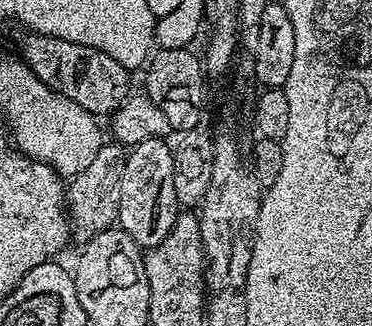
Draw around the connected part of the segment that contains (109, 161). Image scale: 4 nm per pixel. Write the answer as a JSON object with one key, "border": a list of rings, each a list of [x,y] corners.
{"border":[[[116,143],[108,144],[102,144],[97,154],[89,158],[87,167],[83,167],[83,171],[76,174],[67,185],[67,216],[71,222],[71,233],[81,243],[90,241],[95,234],[117,225],[121,168],[125,166],[127,153]]]}

